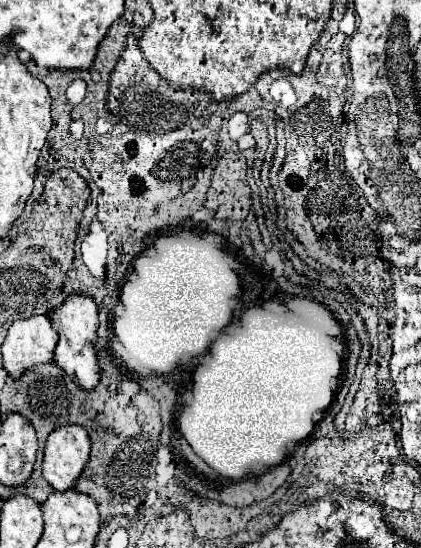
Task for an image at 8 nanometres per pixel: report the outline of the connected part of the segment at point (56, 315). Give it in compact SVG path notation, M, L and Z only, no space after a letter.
M70 295L68 301L50 313L52 327L60 335L54 363L64 369L64 373L84 391L92 391L100 383L100 367L96 355L96 341L98 341L98 307L94 299L86 295Z

